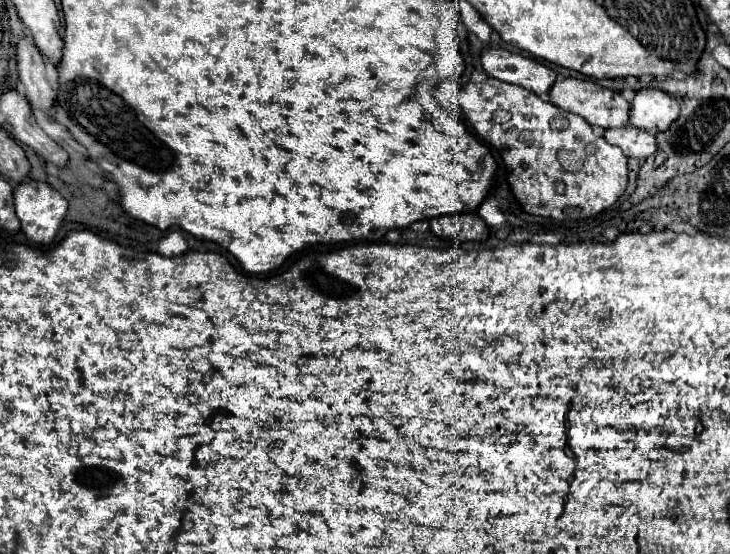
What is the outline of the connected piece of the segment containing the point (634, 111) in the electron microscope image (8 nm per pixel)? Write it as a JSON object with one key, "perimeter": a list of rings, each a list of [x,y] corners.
{"perimeter":[[[647,87],[635,91],[629,111],[629,123],[647,131],[665,131],[679,117],[679,103],[669,93]]]}

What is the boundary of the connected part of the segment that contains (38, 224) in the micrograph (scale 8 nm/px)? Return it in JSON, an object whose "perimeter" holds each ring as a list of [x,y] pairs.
{"perimeter":[[[23,179],[15,185],[13,199],[21,229],[25,231],[27,239],[39,245],[49,245],[55,239],[57,229],[65,217],[65,197],[49,183],[39,181],[37,189],[35,181]]]}

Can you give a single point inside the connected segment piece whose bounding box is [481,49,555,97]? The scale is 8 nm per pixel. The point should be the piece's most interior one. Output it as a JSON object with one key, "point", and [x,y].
{"point":[513,68]}

